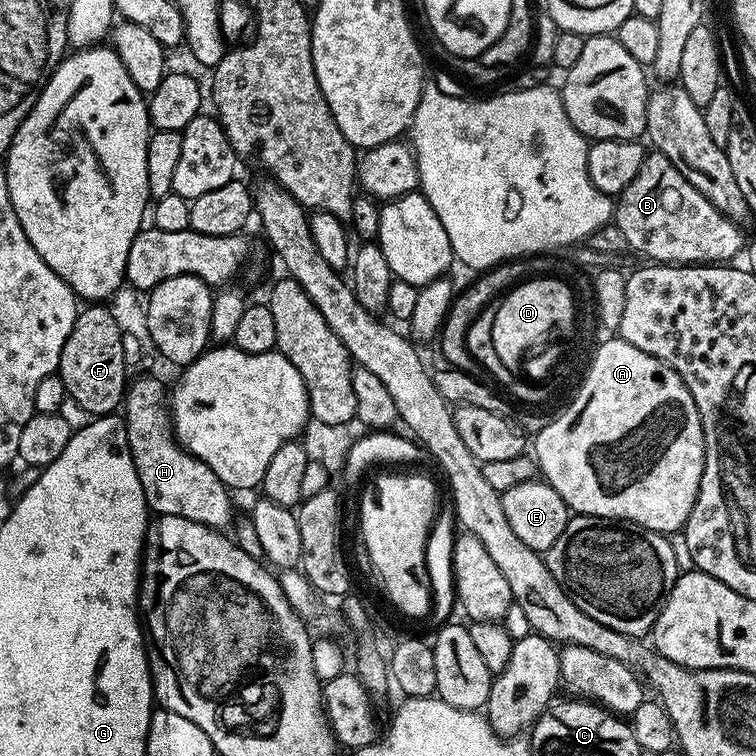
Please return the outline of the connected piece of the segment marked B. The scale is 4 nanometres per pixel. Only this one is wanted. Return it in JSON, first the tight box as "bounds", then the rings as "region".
{"bounds":[615,150,746,265],"region":[[[655,150],[645,155],[642,170],[634,174],[634,182],[630,182],[615,201],[615,224],[615,231],[622,240],[624,235],[625,242],[634,251],[649,256],[647,259],[652,262],[679,262],[681,265],[704,264],[707,260],[728,262],[731,256],[739,252],[741,255],[746,244],[746,237],[740,233],[741,225],[719,212],[703,194],[690,186],[690,182],[686,182],[670,158]]]}

